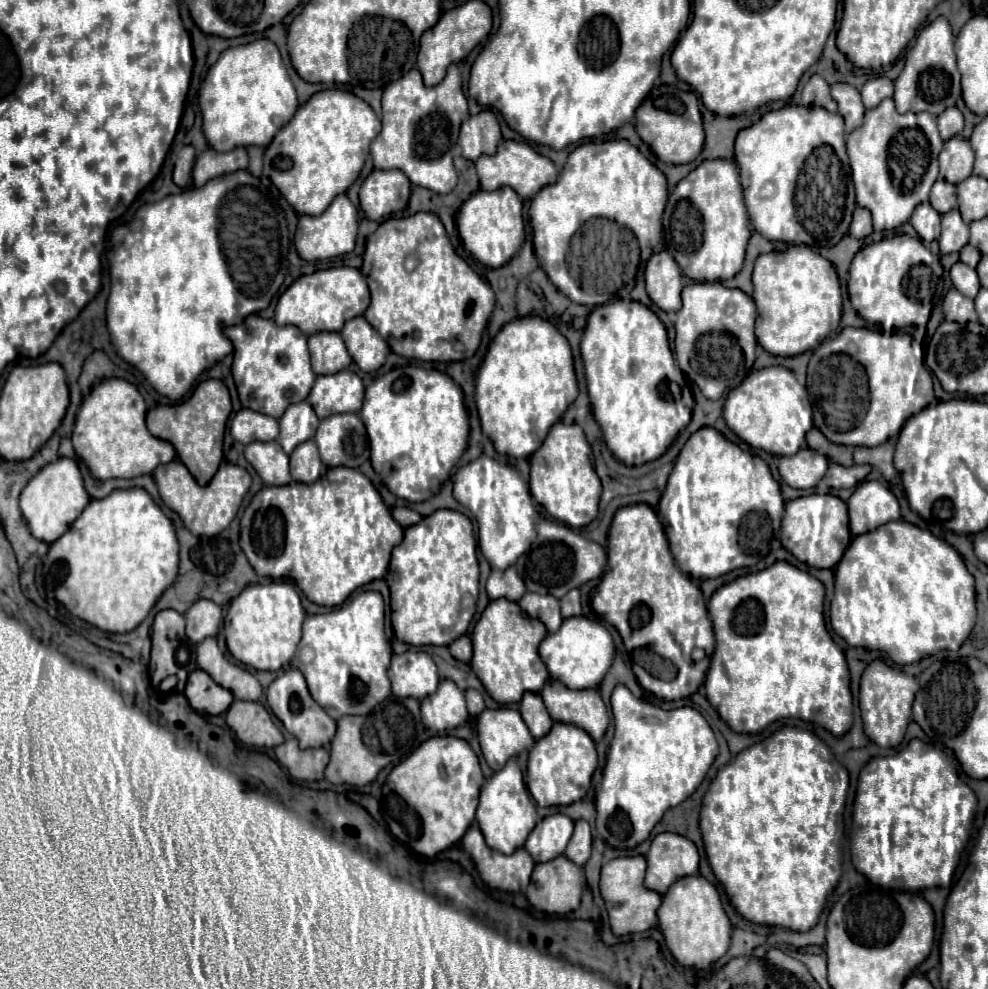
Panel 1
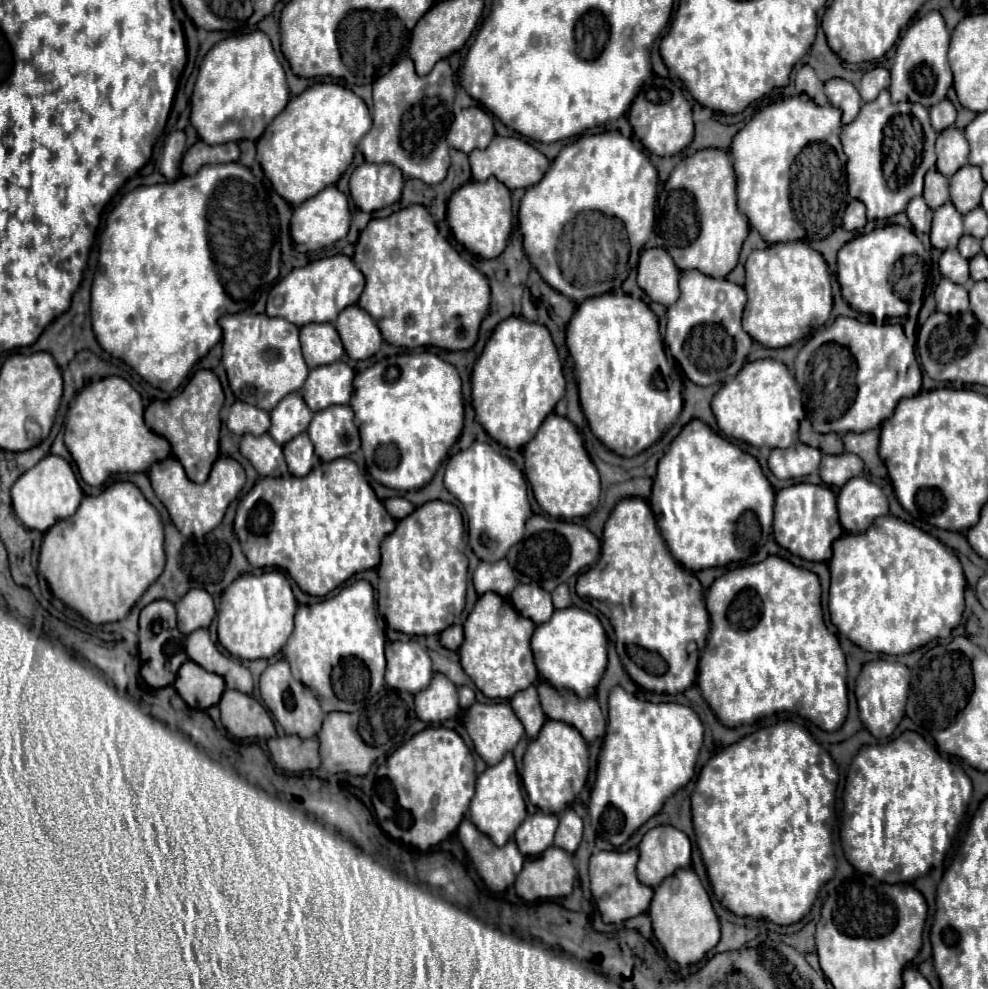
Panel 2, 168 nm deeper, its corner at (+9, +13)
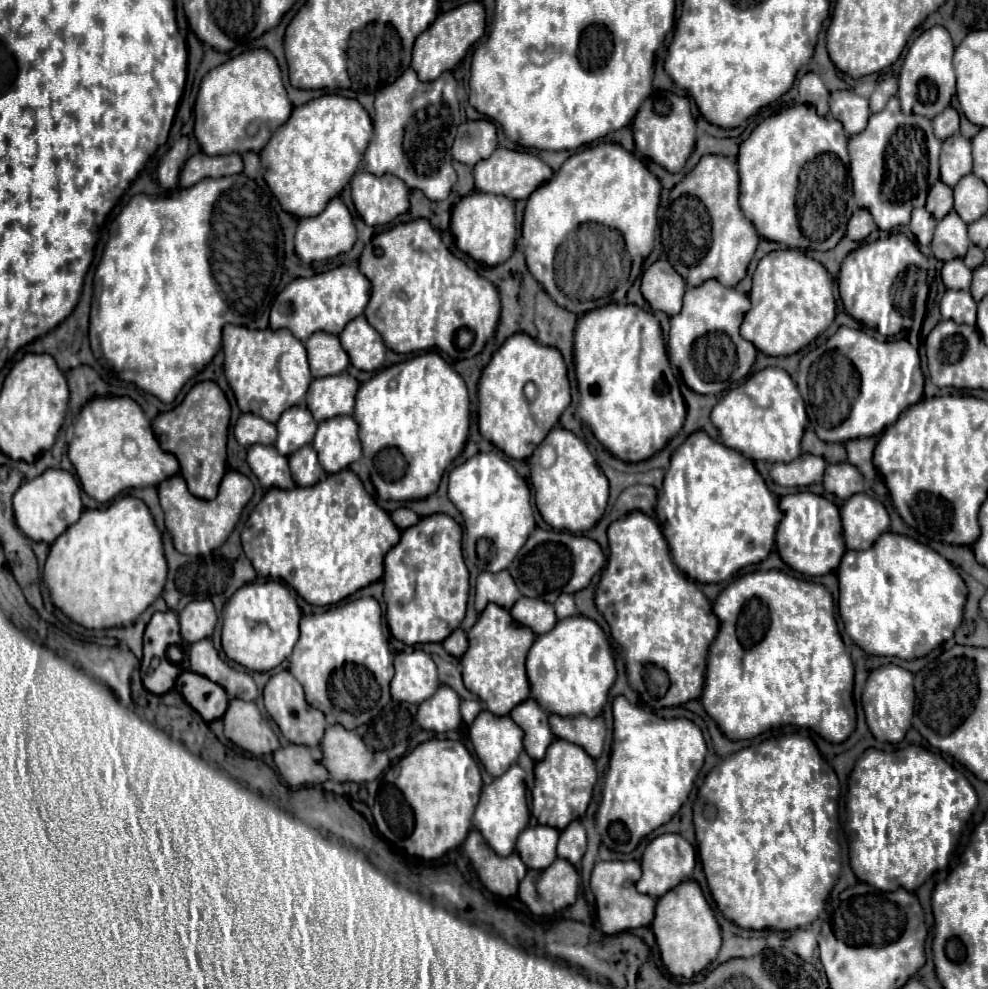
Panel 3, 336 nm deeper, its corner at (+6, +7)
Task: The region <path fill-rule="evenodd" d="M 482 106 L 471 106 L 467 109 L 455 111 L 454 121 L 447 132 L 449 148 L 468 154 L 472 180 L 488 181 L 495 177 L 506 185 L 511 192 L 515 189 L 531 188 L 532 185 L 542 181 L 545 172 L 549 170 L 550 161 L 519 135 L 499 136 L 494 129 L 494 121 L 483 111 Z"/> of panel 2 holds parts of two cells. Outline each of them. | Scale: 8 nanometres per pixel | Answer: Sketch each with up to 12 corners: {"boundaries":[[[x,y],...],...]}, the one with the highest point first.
{"boundaries":[[[482,106],[455,111],[449,148],[486,149],[494,121]],[[495,134],[468,154],[472,180],[511,192],[539,183],[547,157],[519,135]]]}

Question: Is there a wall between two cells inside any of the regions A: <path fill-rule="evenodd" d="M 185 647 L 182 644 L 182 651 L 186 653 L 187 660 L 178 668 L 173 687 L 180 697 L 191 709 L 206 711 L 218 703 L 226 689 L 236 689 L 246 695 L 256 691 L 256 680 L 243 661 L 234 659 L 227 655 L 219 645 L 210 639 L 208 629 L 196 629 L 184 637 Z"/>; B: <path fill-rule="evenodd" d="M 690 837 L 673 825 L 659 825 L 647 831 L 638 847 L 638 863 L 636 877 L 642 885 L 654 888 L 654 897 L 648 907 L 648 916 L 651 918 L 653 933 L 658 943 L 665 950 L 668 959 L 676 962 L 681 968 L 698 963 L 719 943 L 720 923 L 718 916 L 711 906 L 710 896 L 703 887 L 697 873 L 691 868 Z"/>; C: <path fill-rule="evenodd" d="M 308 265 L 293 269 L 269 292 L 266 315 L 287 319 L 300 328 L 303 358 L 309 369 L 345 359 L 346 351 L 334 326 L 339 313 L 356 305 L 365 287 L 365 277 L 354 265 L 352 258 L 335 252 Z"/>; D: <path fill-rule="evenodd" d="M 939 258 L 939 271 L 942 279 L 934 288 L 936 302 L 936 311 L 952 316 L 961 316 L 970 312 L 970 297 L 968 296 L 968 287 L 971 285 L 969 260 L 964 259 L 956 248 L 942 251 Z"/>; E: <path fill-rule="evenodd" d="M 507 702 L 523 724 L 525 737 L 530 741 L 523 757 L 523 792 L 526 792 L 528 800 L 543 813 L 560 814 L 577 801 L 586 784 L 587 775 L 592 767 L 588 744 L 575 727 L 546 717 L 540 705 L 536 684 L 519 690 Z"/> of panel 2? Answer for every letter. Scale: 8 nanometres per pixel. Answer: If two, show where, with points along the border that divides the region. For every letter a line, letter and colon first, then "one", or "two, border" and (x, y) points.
A: two, border (187, 659), (193, 660), (210, 672), (217, 673), (224, 681), (226, 688)
B: two, border (690, 867), (677, 869), (653, 887)
C: two, border (333, 324), (330, 322), (311, 322), (299, 327)
D: two, border (943, 278), (945, 277), (957, 284), (963, 284), (967, 288)
E: two, border (548, 719), (542, 725), (538, 734), (529, 740)

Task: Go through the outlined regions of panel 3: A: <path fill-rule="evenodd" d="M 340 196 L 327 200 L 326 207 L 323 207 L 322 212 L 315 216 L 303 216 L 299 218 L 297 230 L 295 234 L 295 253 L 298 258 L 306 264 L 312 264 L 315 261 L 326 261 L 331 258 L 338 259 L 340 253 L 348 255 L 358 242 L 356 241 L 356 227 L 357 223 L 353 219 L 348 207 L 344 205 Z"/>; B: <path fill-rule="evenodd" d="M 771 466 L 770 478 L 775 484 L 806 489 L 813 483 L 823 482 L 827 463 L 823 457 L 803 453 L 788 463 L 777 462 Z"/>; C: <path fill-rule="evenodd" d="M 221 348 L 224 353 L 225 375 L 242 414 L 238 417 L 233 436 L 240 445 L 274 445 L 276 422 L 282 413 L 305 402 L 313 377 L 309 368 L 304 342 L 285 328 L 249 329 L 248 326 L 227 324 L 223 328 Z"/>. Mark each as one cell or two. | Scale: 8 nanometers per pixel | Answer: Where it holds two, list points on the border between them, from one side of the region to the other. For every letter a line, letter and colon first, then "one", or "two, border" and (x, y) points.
A: one
B: one
C: two, border (242, 413), (253, 412), (274, 424)

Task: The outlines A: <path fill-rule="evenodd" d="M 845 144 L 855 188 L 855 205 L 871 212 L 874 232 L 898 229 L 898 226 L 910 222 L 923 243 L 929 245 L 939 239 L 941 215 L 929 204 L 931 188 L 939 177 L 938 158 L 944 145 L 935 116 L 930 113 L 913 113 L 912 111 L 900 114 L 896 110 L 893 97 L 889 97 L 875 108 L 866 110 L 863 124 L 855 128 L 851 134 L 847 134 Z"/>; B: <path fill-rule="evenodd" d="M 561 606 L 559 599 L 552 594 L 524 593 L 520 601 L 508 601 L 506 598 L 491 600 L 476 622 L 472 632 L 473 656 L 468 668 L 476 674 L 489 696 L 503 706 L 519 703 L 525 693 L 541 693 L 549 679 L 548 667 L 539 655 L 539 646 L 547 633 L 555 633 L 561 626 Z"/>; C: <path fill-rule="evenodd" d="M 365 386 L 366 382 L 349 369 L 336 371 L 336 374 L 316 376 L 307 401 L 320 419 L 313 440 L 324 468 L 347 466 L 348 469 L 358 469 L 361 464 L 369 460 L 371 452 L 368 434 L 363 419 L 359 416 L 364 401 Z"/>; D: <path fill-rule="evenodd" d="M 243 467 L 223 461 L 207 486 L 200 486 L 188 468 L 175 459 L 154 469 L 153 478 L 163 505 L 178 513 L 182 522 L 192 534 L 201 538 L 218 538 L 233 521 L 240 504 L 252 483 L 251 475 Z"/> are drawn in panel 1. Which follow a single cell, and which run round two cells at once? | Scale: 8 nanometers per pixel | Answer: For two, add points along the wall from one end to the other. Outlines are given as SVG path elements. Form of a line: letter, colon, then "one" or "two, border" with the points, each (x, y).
A: two, border (928, 201), (922, 201), (912, 211), (908, 218), (909, 221)
B: two, border (517, 602), (529, 616), (537, 618), (547, 632)
C: two, border (358, 413), (352, 411), (332, 413), (320, 419)
D: one

